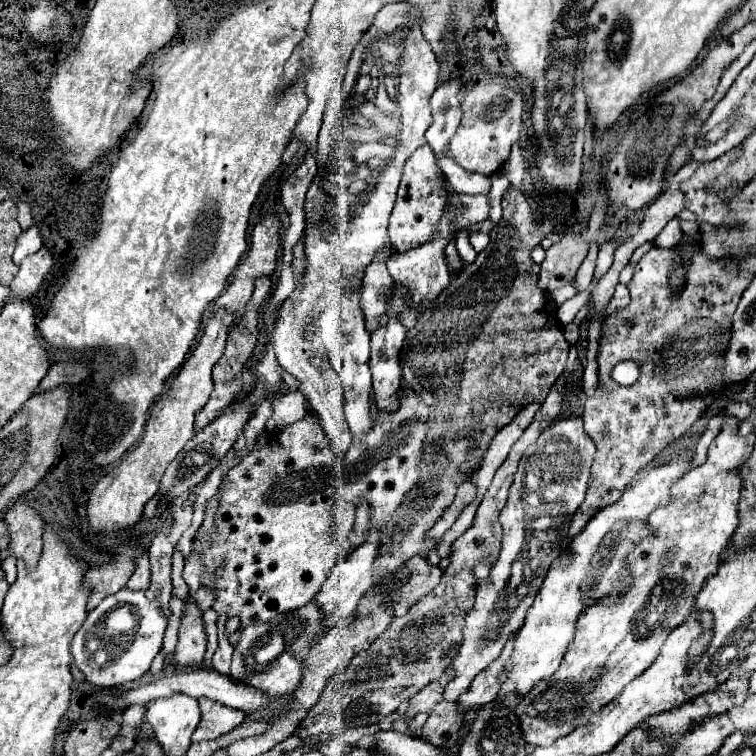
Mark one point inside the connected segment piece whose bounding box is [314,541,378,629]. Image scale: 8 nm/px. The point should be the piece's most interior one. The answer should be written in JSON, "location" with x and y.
{"location":[340,588]}

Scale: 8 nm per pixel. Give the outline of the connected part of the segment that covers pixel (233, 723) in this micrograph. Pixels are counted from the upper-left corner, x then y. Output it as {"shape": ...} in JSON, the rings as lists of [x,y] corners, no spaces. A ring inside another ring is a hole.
{"shape":[[[198,699],[202,709],[202,719],[194,731],[192,741],[204,741],[204,739],[216,739],[234,727],[238,727],[244,721],[244,711],[230,709],[222,703],[214,703],[210,699]]]}

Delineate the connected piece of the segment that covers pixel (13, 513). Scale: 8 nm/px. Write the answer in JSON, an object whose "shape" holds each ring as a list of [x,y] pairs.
{"shape":[[[16,501],[6,511],[4,521],[10,535],[8,553],[18,561],[24,561],[26,569],[32,571],[42,553],[42,533],[44,533],[42,519],[30,505]]]}

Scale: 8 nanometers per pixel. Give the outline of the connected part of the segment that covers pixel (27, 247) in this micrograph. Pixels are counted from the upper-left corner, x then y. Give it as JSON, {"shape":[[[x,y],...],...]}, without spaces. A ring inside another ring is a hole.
{"shape":[[[30,227],[28,231],[24,231],[24,233],[18,237],[16,251],[14,251],[14,263],[18,265],[26,255],[36,253],[40,247],[42,247],[42,239],[40,239],[40,235],[38,235],[38,227]]]}

